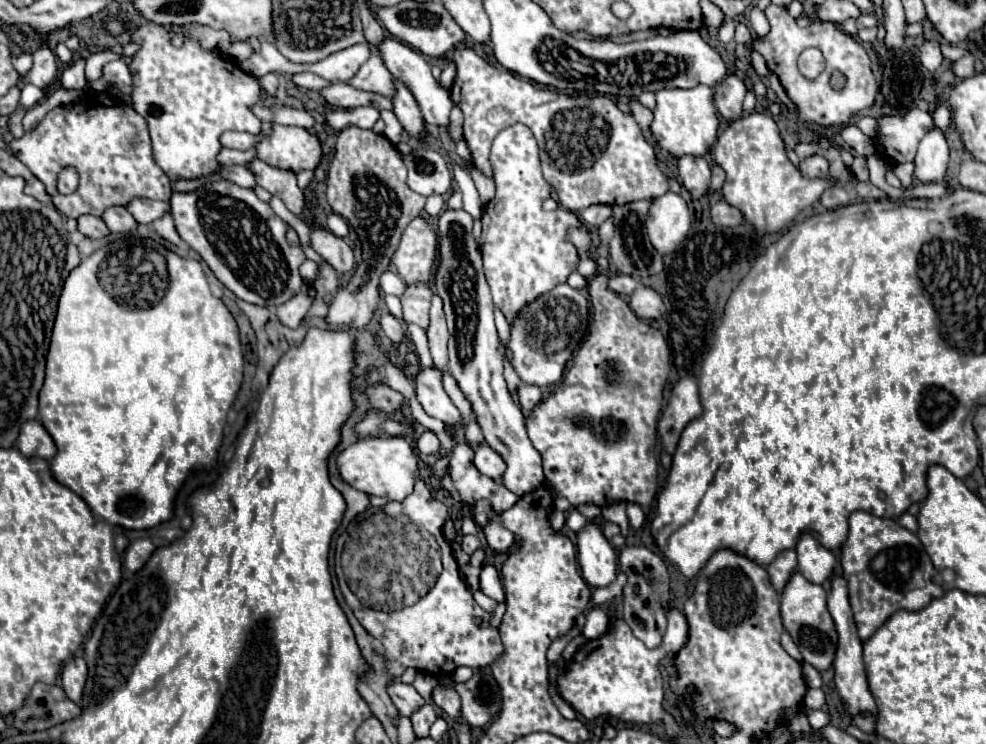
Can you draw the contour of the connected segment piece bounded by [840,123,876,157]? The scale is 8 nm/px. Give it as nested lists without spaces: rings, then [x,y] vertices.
[[[848,123],[842,127],[840,131],[840,137],[842,141],[856,153],[856,155],[864,155],[864,157],[870,157],[876,153],[876,147],[874,147],[874,141],[870,137],[866,137],[856,125]]]

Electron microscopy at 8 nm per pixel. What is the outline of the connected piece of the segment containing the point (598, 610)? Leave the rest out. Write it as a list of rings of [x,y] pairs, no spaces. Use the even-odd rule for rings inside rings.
[[[592,607],[586,615],[586,625],[582,635],[586,639],[600,639],[608,631],[608,613],[602,607]]]

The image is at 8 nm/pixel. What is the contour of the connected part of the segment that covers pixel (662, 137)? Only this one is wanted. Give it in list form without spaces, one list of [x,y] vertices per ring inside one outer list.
[[[698,85],[694,89],[662,89],[656,93],[656,109],[650,131],[658,145],[668,153],[682,155],[704,155],[716,141],[718,117],[714,117],[714,91],[708,85]]]

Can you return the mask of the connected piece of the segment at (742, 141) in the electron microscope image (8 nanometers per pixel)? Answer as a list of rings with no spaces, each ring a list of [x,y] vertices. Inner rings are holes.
[[[752,113],[730,123],[714,145],[714,159],[726,171],[722,197],[728,205],[742,211],[744,221],[754,227],[756,235],[780,233],[804,207],[812,207],[822,191],[830,187],[824,179],[804,179],[800,175],[786,157],[776,123],[762,113]]]

